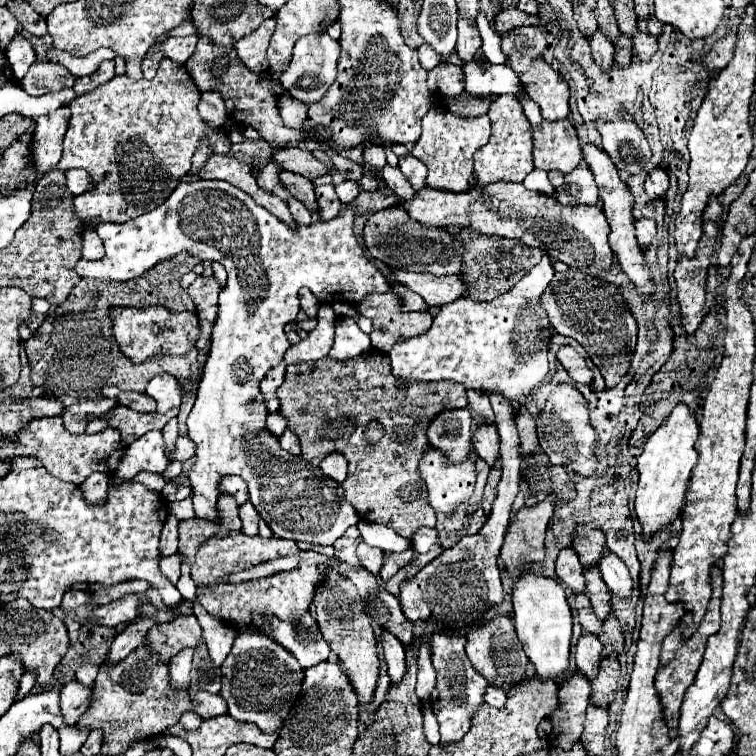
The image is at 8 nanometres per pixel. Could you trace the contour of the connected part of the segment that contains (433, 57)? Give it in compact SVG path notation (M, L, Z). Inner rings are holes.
M419 47L417 51L419 51L419 61L421 61L423 69L429 71L429 69L433 69L433 67L437 67L441 63L441 57L431 47Z

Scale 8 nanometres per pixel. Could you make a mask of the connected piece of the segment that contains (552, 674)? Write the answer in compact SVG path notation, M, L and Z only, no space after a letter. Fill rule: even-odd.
M521 575L513 583L513 621L517 637L523 645L527 659L533 663L537 677L541 681L547 679L563 679L569 667L569 649L571 649L571 631L573 619L571 609L565 601L563 587L543 575Z

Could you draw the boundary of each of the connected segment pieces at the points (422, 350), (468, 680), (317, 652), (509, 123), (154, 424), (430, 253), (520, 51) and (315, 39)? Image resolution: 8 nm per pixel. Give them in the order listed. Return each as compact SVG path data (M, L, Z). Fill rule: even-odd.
M543 255L517 285L493 301L459 299L445 305L427 333L401 341L391 349L391 371L397 387L405 389L409 381L453 381L465 389L501 395L515 409L523 407L549 373L547 351L555 329L539 299L553 277L551 259Z
M433 635L431 637L431 657L433 667L437 669L437 687L431 695L431 707L439 721L441 731L441 743L443 747L459 743L465 733L471 729L471 721L475 711L485 703L483 693L487 687L487 681L475 673L471 667L471 661L465 655L465 637L447 637L447 635Z
M311 613L303 617L299 625L287 625L281 621L271 621L271 637L283 645L287 651L291 651L303 669L313 667L321 661L327 661L331 649L323 641L319 627L315 625L315 619Z
M503 95L491 101L487 117L491 119L491 139L475 153L475 175L477 185L485 187L499 181L521 183L533 171L533 139L531 139L531 123L525 121L521 103L515 95Z
M117 405L97 419L105 419L107 427L119 429L121 445L125 445L125 443L133 443L135 439L139 439L147 431L153 431L153 429L161 431L165 427L165 423L171 419L171 413L165 413L165 415L161 415L161 413L137 413L125 405Z
M389 207L373 213L363 229L363 243L371 257L393 269L433 275L457 275L461 271L461 245L457 247L457 241L445 229L423 229L417 221L411 221L401 207Z
M539 25L515 27L501 37L501 49L507 57L507 65L517 73L525 73L535 59L543 57L545 31Z
M311 33L303 35L293 49L293 57L289 67L281 73L281 85L287 89L287 93L307 105L313 105L323 99L331 83L335 81L337 73L337 59L339 59L339 43L333 41L327 33Z

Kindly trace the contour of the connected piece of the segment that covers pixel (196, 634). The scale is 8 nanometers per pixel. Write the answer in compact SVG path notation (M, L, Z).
M195 615L177 617L169 623L157 623L153 625L145 635L145 645L151 653L159 655L161 661L173 659L179 651L191 647L197 649L203 639L203 629Z

